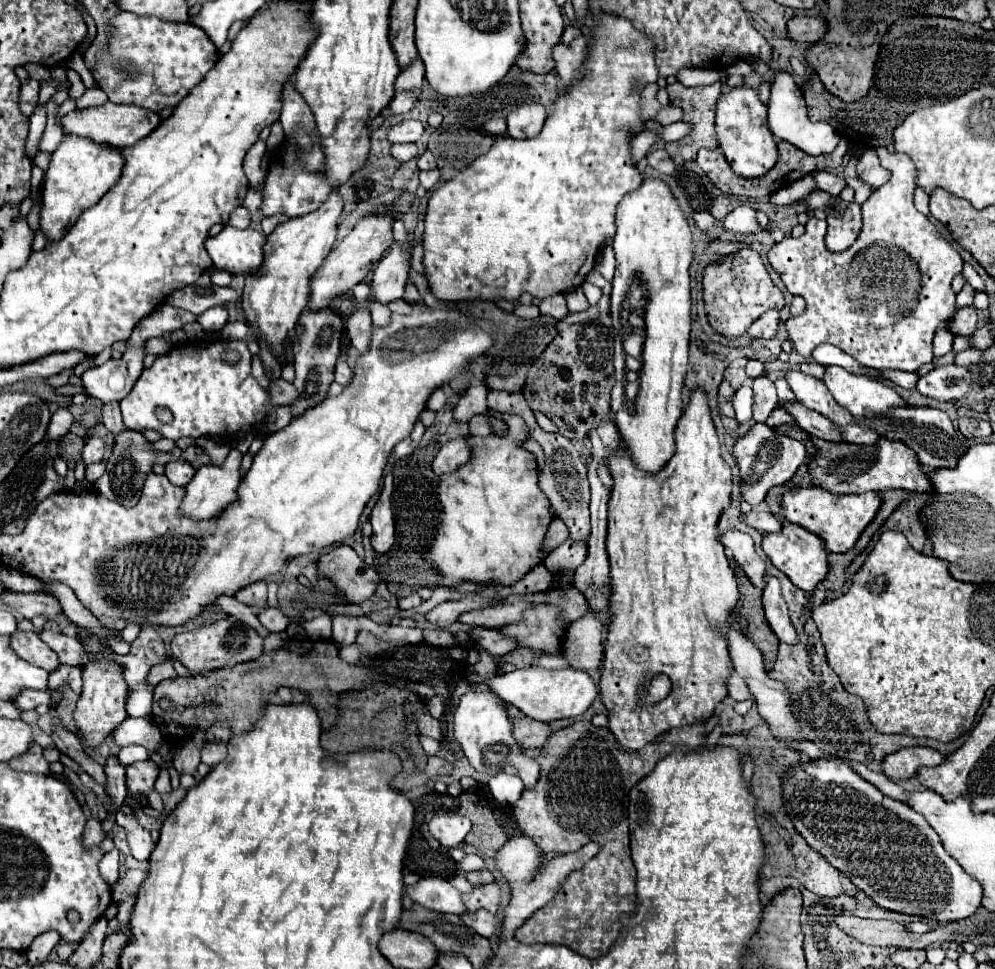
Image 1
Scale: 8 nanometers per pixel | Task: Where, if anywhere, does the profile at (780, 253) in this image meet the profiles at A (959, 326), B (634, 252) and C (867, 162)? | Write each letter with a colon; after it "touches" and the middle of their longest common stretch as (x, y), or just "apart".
A: touches (952, 317)
B: apart
C: touches (882, 166)

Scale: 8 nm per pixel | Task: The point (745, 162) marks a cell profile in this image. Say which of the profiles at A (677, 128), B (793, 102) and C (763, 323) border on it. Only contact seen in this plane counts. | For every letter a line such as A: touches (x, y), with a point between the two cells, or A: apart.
A: apart
B: touches (768, 124)
C: apart

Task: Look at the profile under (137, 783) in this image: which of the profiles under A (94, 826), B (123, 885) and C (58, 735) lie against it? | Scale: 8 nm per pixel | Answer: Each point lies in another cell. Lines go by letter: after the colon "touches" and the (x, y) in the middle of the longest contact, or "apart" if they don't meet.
A: apart
B: apart
C: apart

